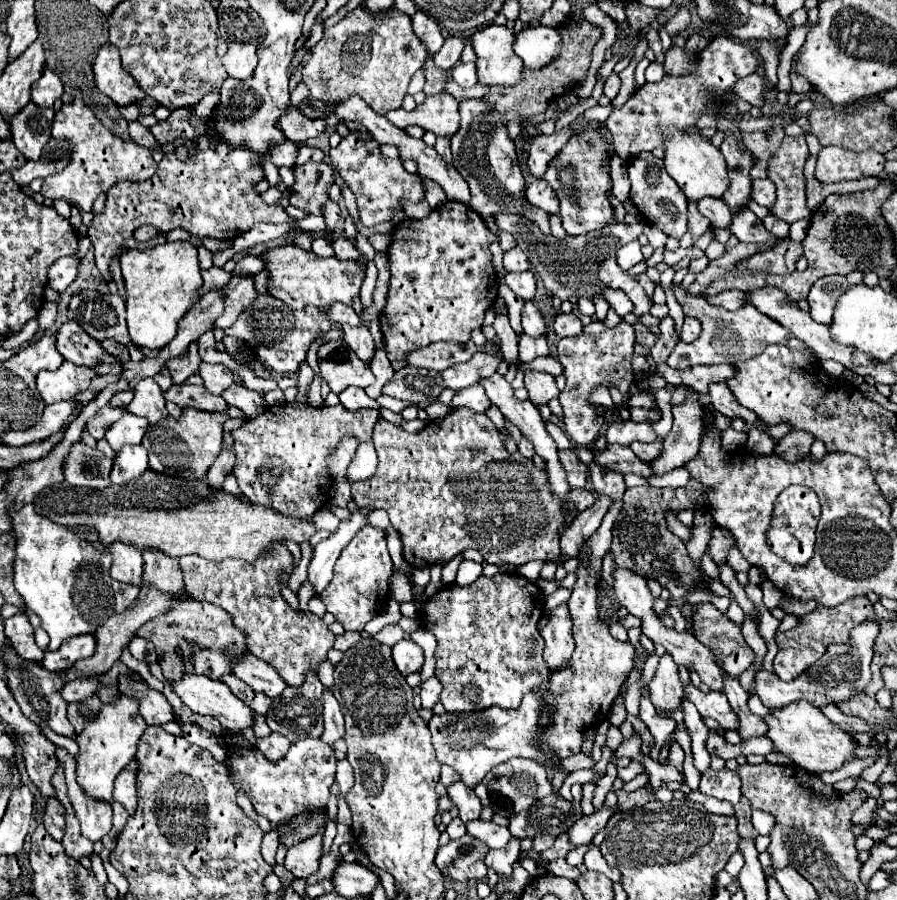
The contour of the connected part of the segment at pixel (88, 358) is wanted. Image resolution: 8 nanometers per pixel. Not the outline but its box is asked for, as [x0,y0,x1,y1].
[57,321,105,365]

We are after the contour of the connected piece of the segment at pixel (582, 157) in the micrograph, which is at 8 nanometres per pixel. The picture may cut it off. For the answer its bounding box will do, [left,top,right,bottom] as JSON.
[543,129,615,235]

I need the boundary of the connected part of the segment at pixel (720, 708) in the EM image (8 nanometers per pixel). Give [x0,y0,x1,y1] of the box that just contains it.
[685,685,739,729]

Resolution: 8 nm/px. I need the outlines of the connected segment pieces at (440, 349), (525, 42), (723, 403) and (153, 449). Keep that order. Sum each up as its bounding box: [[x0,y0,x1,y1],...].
[[407,341,477,371],[513,27,563,71],[709,383,757,427],[143,407,243,479]]

